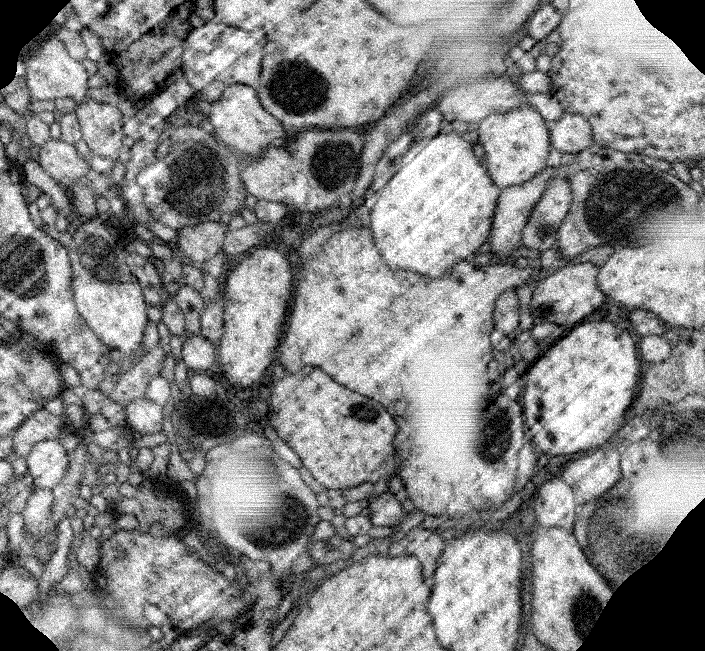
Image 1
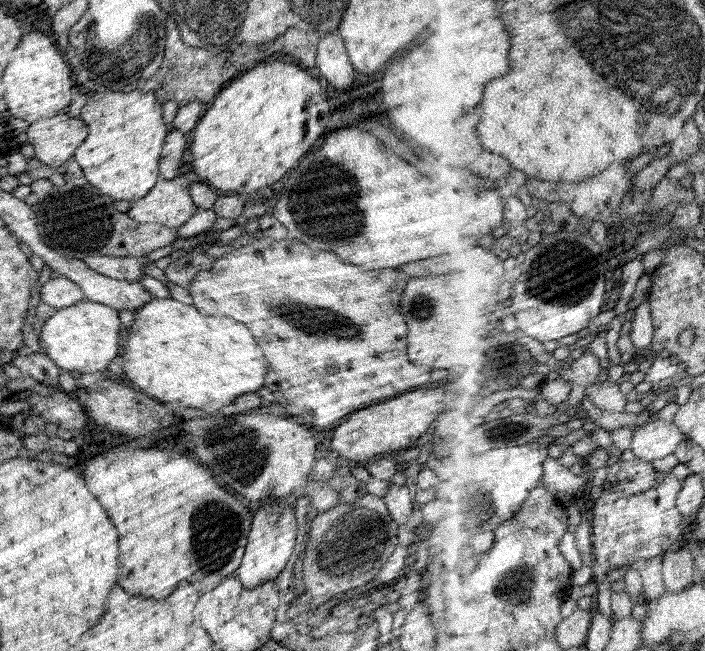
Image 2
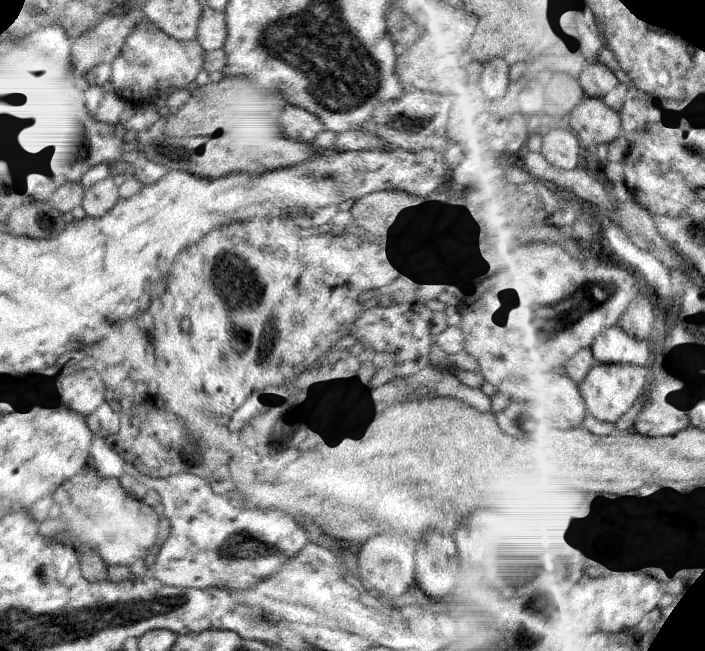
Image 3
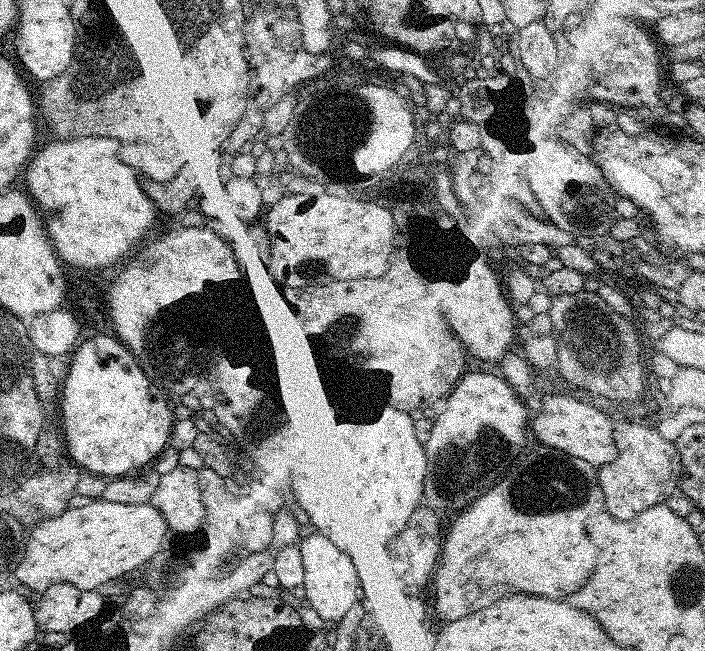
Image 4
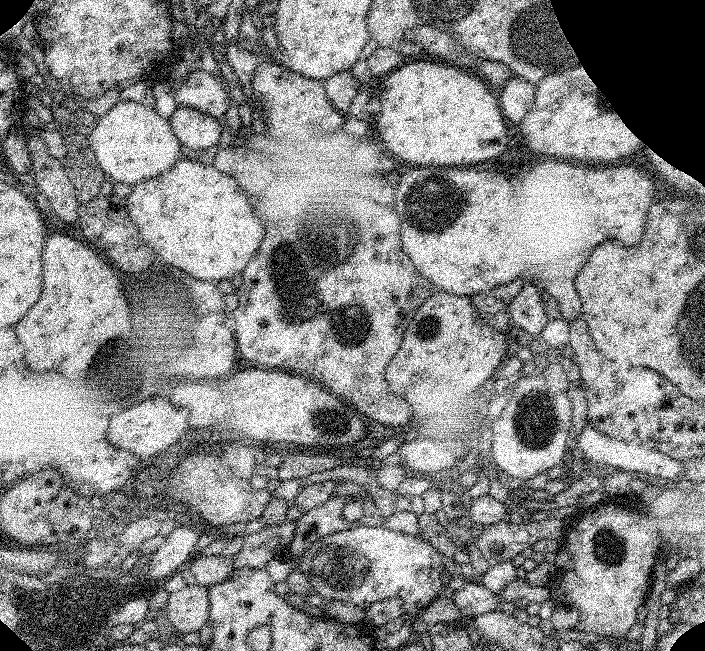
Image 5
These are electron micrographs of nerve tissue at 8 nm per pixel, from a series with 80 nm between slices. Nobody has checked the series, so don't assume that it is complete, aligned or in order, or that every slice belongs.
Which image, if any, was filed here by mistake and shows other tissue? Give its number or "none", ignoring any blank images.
3

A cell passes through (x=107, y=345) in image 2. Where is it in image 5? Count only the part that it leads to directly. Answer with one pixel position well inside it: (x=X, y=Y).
(x=132, y=143)

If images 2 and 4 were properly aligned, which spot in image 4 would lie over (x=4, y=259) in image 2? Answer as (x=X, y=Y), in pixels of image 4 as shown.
(x=249, y=621)

